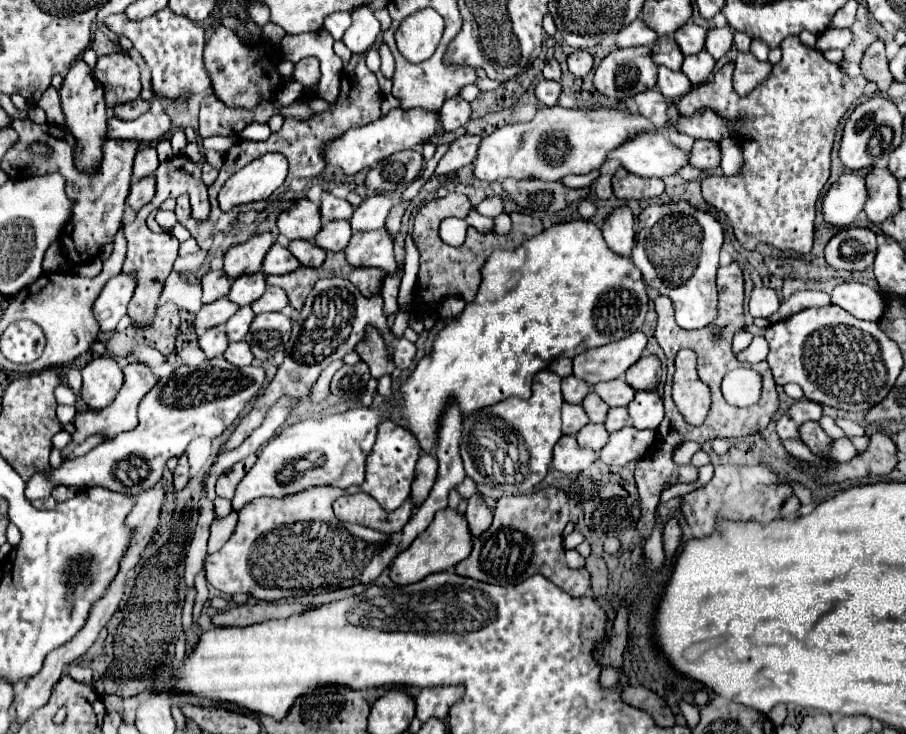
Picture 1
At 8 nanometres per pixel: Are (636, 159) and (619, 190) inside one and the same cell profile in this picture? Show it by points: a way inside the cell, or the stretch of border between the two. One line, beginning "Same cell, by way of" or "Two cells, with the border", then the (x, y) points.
Two cells, with the border (622, 167), (628, 170), (628, 172), (636, 174), (636, 176), (641, 176), (642, 178), (654, 177), (663, 179)

